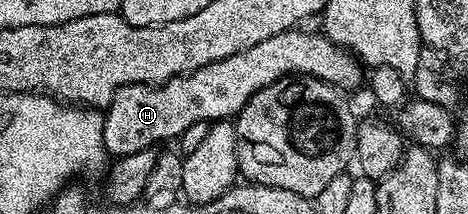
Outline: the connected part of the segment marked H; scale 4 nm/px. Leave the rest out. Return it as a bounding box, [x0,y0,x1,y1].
[103,30,365,157]

